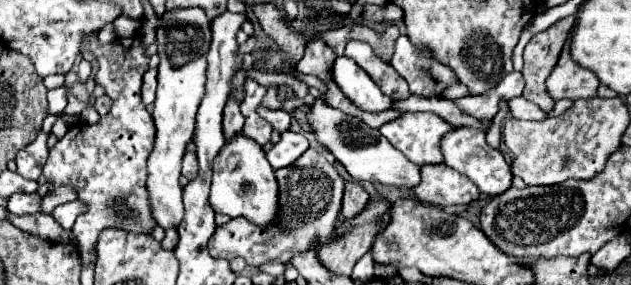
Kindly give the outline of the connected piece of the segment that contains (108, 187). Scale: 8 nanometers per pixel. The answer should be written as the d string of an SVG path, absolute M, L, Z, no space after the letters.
M88 34L82 50L92 50L98 58L98 72L94 76L96 84L100 84L106 94L112 98L112 108L106 116L102 116L96 124L86 124L78 122L74 124L50 150L48 162L44 166L44 176L48 178L50 192L56 188L72 186L78 194L78 200L86 204L86 212L80 214L72 226L72 232L78 238L78 250L82 258L82 268L88 264L96 264L96 244L98 244L98 234L106 228L114 230L128 230L134 234L152 234L152 230L158 226L154 222L154 216L150 214L150 198L146 190L146 162L150 156L150 150L154 148L154 120L140 102L140 86L142 86L142 76L148 70L148 56L144 54L144 44L140 40L140 34L134 34L132 38L116 38L110 44L100 46L96 40L96 34Z

